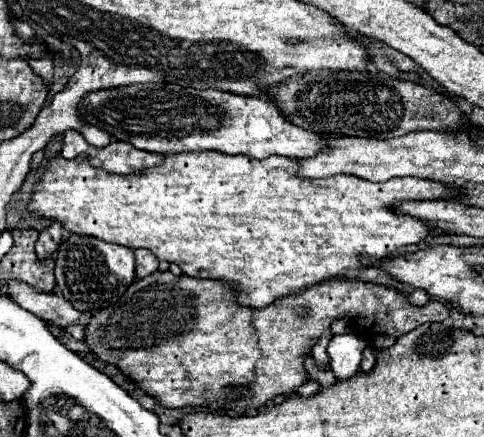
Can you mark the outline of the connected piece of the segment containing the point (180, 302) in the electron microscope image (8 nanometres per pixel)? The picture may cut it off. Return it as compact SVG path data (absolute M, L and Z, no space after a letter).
M154 272L154 274L150 274L142 280L134 280L130 284L130 288L126 290L126 294L123 294L113 306L106 308L106 310L100 310L98 314L92 316L90 324L86 324L84 344L100 362L116 366L142 392L150 394L158 404L162 404L166 408L204 406L204 408L210 408L214 412L218 412L218 410L222 410L222 412L244 412L244 408L266 406L268 400L274 400L276 396L284 396L288 392L294 392L298 386L304 384L304 380L308 380L308 372L304 370L304 358L310 354L310 350L316 344L316 340L320 338L320 334L330 328L334 318L354 318L356 330L360 334L368 334L368 330L370 330L370 336L372 336L372 332L376 330L376 334L400 336L400 334L406 334L410 330L414 330L416 326L420 326L424 322L432 322L432 320L438 320L438 323L444 322L448 318L448 308L438 300L428 300L424 306L412 306L412 304L406 302L406 294L400 294L394 288L368 284L368 282L360 282L360 280L344 280L344 278L324 280L318 286L314 284L314 288L306 288L306 292L298 292L298 296L282 296L282 298L274 300L274 304L270 304L268 308L246 308L246 306L238 306L234 302L234 292L226 284L220 284L218 280L198 280L198 278L188 278L188 276L178 276L176 278L172 272Z

